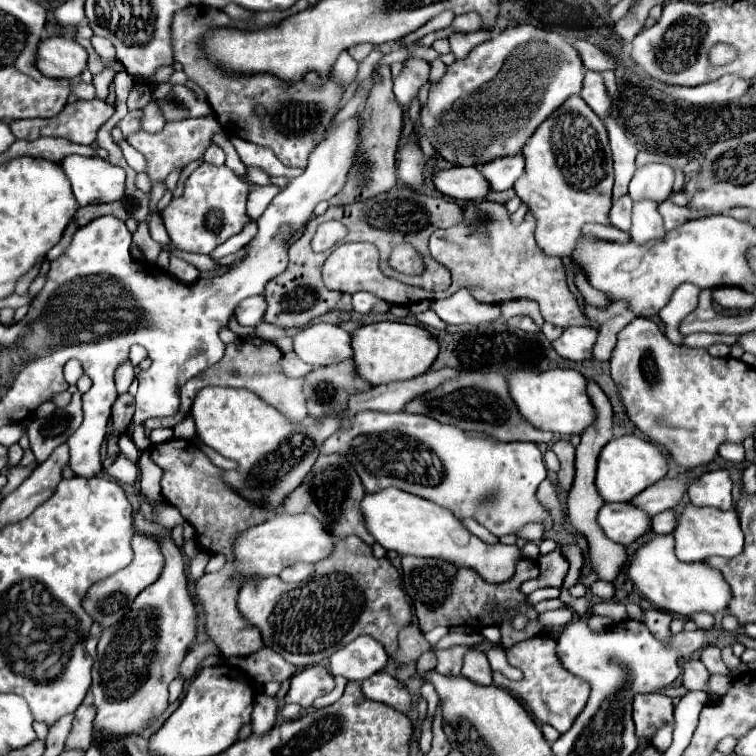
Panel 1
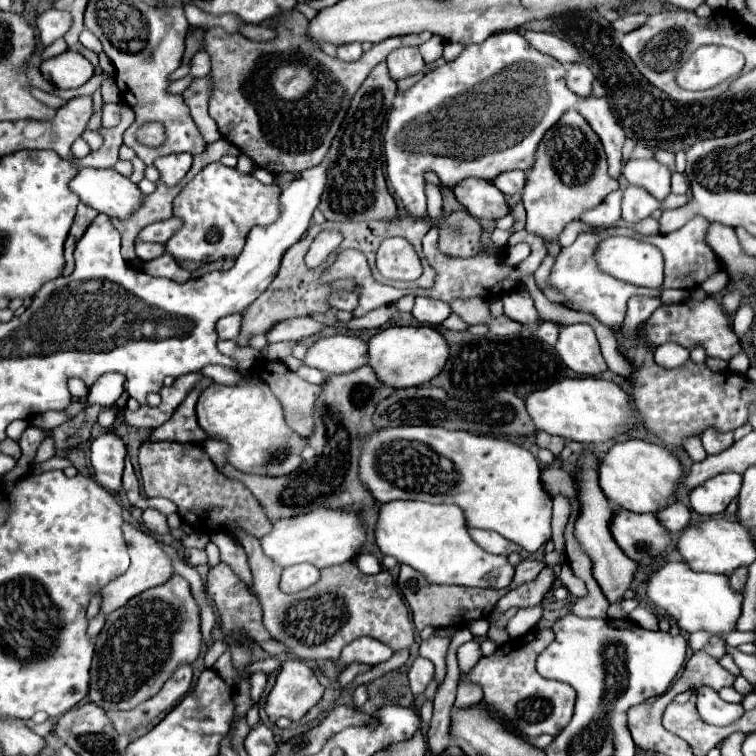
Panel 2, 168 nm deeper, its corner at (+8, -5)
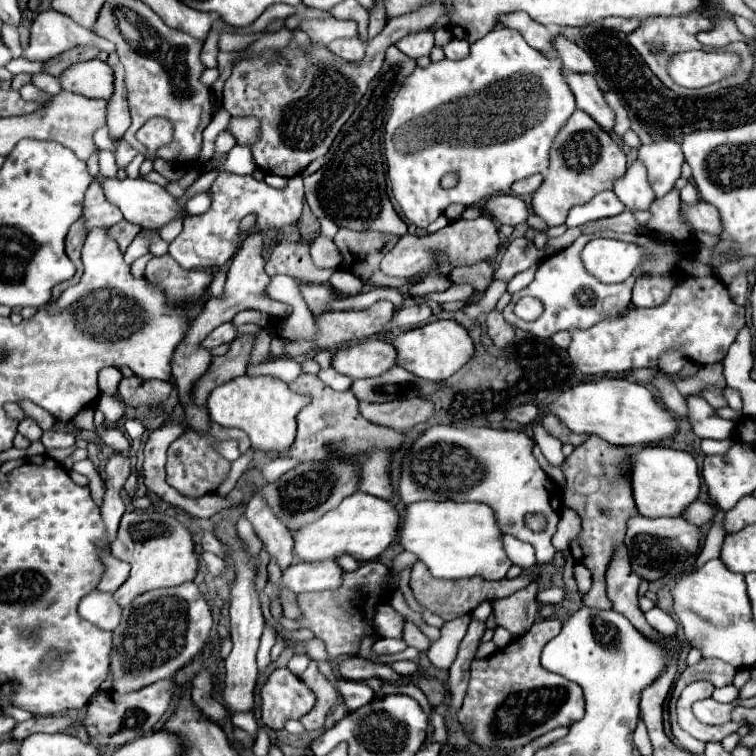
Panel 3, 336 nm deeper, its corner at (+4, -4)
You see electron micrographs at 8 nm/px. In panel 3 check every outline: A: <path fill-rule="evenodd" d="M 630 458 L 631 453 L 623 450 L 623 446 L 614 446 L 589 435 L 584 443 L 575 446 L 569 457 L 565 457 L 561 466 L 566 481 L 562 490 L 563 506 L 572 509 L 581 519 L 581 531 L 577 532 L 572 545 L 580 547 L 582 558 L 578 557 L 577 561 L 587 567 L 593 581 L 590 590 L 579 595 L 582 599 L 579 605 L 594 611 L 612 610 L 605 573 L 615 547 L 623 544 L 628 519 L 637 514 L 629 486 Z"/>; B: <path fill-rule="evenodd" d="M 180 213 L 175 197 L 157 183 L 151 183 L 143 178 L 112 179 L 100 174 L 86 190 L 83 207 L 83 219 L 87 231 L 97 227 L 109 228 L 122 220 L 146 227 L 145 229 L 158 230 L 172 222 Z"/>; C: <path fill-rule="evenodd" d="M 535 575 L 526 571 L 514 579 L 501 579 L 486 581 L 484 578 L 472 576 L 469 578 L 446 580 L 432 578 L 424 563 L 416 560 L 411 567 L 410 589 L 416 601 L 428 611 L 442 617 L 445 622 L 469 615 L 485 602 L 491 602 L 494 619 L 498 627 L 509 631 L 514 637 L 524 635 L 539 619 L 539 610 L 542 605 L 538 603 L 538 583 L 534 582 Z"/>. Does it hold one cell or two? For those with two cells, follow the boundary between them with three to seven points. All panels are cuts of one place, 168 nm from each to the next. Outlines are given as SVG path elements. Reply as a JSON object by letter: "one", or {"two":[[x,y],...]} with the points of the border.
{"A":"one","B":{"two":[[94,180],[100,185],[103,196],[119,210],[123,219]]},"C":{"two":[[533,582],[528,583],[512,594],[495,598],[491,602]]}}

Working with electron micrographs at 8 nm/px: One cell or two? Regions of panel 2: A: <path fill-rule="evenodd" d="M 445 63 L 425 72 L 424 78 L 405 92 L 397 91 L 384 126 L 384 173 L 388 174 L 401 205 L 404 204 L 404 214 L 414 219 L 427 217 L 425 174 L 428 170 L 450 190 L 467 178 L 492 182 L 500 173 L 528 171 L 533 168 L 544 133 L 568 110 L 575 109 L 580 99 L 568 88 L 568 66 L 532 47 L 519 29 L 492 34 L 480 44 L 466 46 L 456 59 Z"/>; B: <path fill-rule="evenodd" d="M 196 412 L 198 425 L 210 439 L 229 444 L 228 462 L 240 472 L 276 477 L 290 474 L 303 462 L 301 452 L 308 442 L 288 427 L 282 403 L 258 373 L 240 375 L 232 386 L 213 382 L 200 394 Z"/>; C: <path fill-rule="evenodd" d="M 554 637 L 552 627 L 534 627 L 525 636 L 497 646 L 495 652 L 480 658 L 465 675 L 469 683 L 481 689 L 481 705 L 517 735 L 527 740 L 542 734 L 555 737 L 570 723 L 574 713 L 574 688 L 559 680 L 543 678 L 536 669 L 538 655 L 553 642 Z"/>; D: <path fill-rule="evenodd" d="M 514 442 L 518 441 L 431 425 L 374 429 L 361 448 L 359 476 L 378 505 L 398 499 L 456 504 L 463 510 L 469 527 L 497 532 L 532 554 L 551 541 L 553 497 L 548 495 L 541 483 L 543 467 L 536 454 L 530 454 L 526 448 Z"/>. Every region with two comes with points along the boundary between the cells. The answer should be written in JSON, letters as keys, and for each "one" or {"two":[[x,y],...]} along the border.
{"A":"one","B":"one","C":"one","D":"one"}

